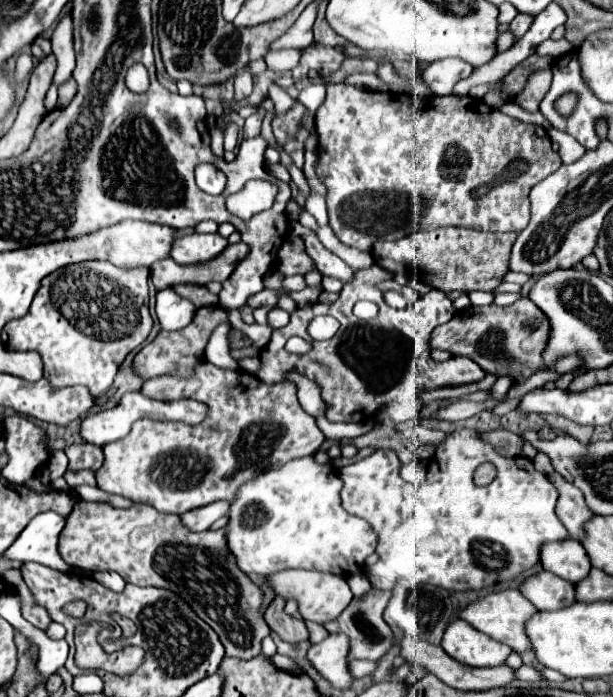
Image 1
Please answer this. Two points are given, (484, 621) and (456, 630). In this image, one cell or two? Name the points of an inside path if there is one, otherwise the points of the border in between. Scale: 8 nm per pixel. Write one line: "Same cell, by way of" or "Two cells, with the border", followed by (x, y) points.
Two cells, with the border (458, 618), (466, 621), (471, 627), (478, 629), (481, 633), (491, 637), (491, 639), (508, 645), (512, 651)

